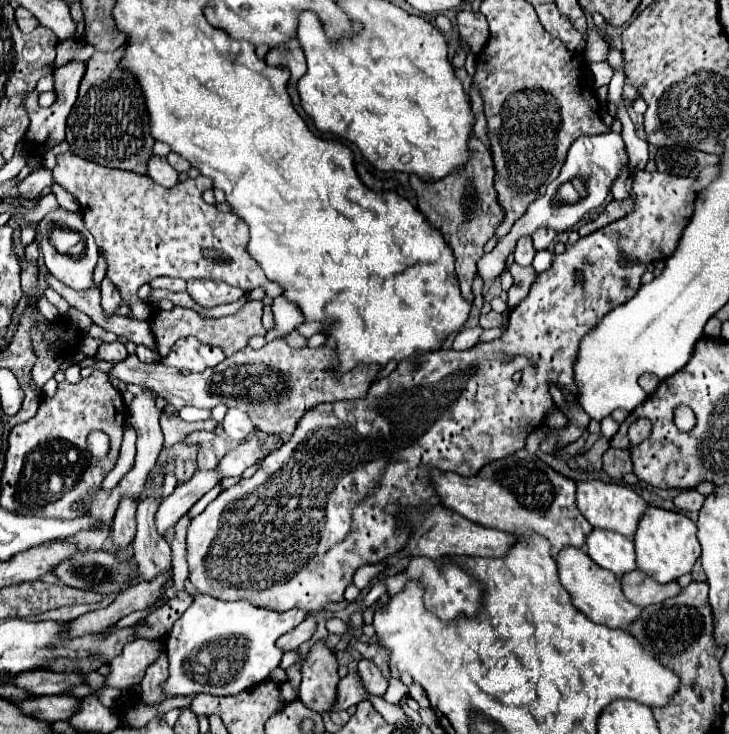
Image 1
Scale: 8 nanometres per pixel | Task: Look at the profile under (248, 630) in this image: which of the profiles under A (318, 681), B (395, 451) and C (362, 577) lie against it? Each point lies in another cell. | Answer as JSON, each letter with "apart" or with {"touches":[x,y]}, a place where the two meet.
{"A":"apart","B":{"touches":[252,603]},"C":"apart"}

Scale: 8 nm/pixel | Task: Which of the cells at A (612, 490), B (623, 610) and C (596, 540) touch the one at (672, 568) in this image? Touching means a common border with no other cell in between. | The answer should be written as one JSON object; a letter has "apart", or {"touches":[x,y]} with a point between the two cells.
{"A":{"touches":[639,520]},"B":"apart","C":{"touches":[634,552]}}

